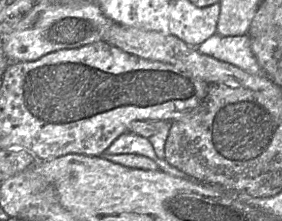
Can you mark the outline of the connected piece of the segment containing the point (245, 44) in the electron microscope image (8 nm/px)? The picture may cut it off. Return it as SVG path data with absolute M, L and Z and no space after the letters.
M215 33L194 48L204 55L232 64L250 74L264 75L251 50L251 38L247 34L221 36Z

